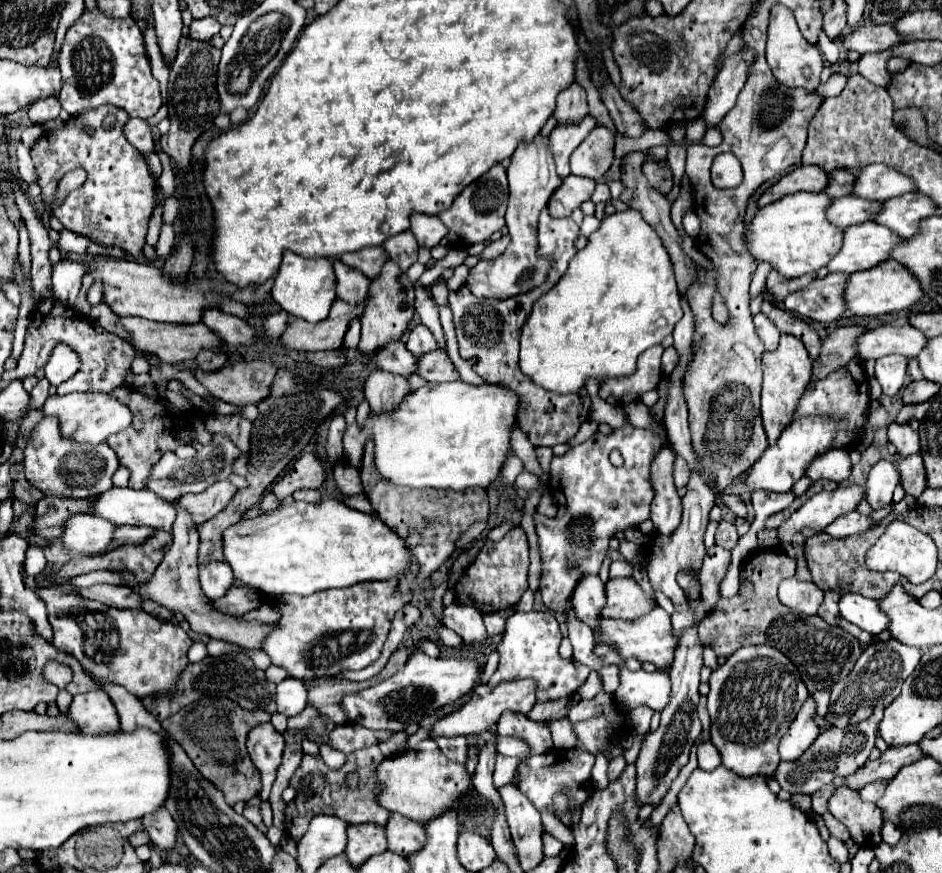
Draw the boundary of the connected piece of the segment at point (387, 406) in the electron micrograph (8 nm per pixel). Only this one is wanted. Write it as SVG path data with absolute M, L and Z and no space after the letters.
M384 370L372 372L364 386L364 396L370 404L372 414L392 412L410 392L412 392L412 388L408 386L406 378L384 372Z

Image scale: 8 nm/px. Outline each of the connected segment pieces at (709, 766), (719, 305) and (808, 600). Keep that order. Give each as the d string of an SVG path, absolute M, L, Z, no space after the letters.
M710 742L698 744L698 766L702 770L714 770L720 764L722 764L722 758L720 758L720 752L716 750L714 744L710 744Z
M716 294L716 296L714 296L712 315L713 318L721 324L725 324L729 319L728 308L726 308L726 304L724 304L724 300L722 300L722 296L720 296L720 294Z
M796 578L782 580L778 596L786 608L806 616L814 616L824 600L824 592L814 582L802 582Z

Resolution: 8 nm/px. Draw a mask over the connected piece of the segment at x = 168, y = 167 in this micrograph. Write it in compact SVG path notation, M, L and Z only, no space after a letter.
M159 151L157 154L163 167L163 171L158 180L158 184L162 188L164 194L168 197L171 196L176 190L172 161L170 157L162 151Z

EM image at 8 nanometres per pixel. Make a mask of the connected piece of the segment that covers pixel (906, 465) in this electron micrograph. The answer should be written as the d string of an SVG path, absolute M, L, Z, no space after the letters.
M898 454L894 456L896 458L896 464L898 464L898 470L902 474L902 486L906 490L906 494L918 498L926 488L926 468L924 468L924 462L922 462L922 456L916 454L912 458L898 458Z

